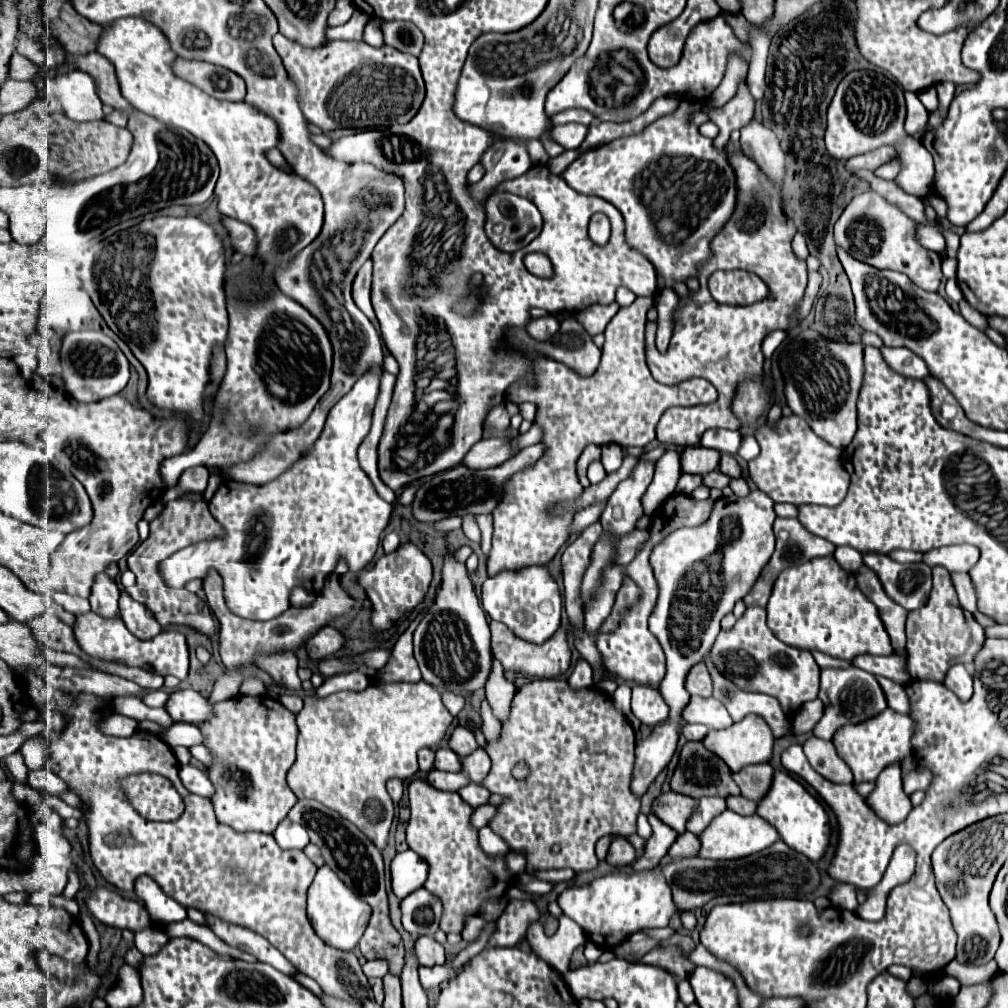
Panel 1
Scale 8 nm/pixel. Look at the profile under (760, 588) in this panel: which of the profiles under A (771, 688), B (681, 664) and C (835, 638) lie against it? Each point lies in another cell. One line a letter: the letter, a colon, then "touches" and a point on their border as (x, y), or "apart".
A: touches (757, 605)
B: touches (770, 557)
C: touches (787, 568)

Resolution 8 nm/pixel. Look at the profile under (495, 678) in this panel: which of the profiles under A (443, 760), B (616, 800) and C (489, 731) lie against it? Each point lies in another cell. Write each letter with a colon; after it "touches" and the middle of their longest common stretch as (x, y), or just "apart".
A: apart
B: touches (510, 707)
C: touches (492, 712)

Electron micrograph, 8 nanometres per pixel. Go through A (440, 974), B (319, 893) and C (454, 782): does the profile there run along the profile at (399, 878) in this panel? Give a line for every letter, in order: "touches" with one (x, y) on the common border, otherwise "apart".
A: apart
B: apart
C: apart

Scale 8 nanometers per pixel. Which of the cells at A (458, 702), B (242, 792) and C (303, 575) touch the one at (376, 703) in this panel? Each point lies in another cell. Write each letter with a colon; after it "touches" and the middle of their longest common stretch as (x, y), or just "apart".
A: touches (446, 706)
B: touches (294, 759)
C: apart

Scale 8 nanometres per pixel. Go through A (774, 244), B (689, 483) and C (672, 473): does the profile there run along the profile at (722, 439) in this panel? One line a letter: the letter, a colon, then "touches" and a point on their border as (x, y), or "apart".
A: touches (714, 429)
B: apart
C: apart

